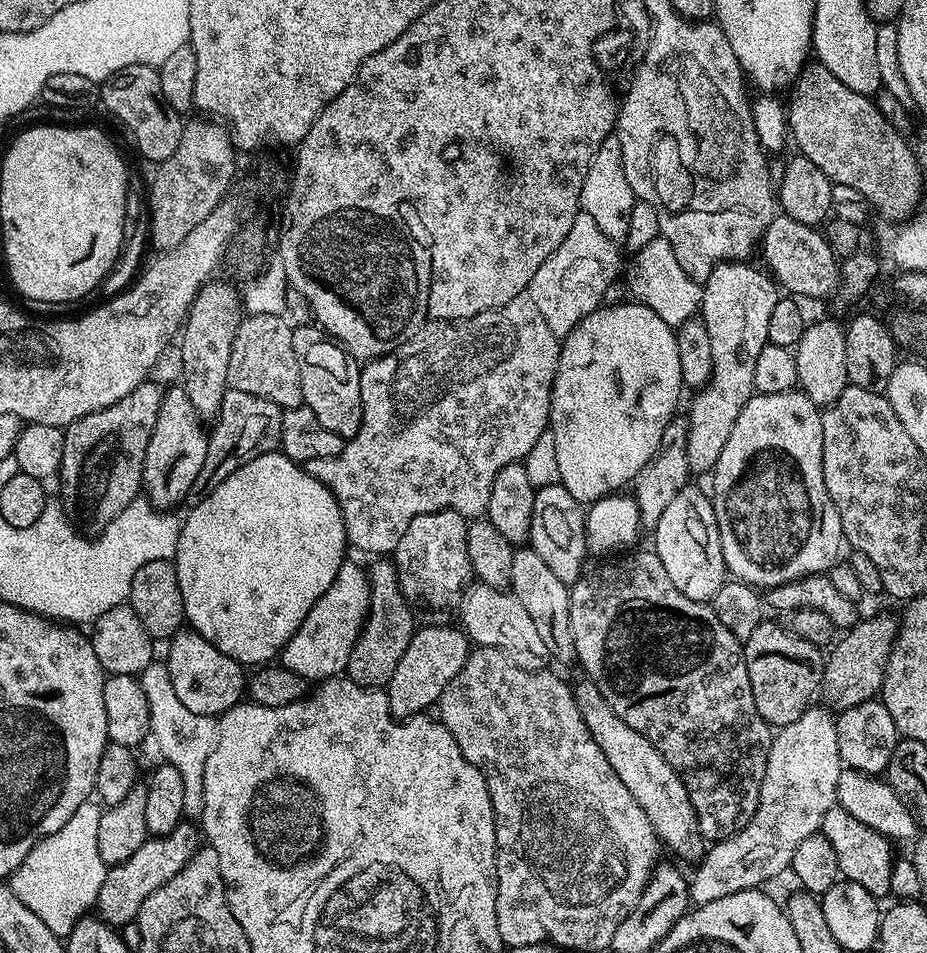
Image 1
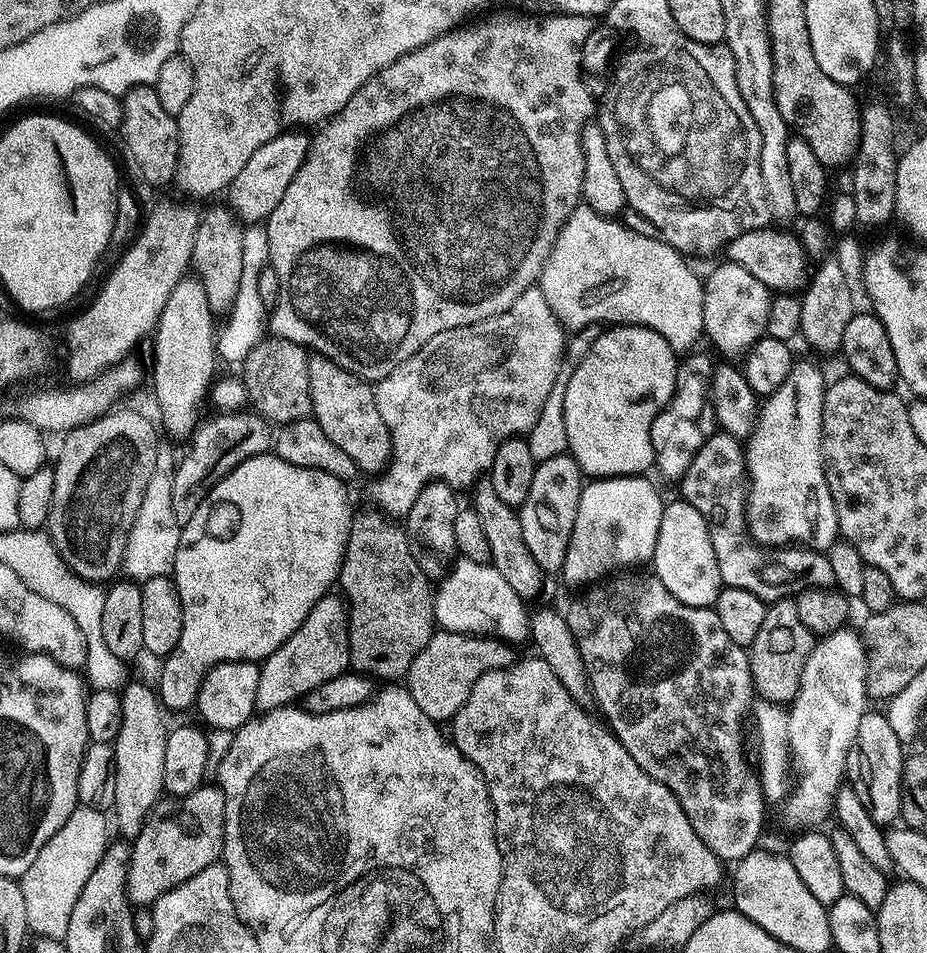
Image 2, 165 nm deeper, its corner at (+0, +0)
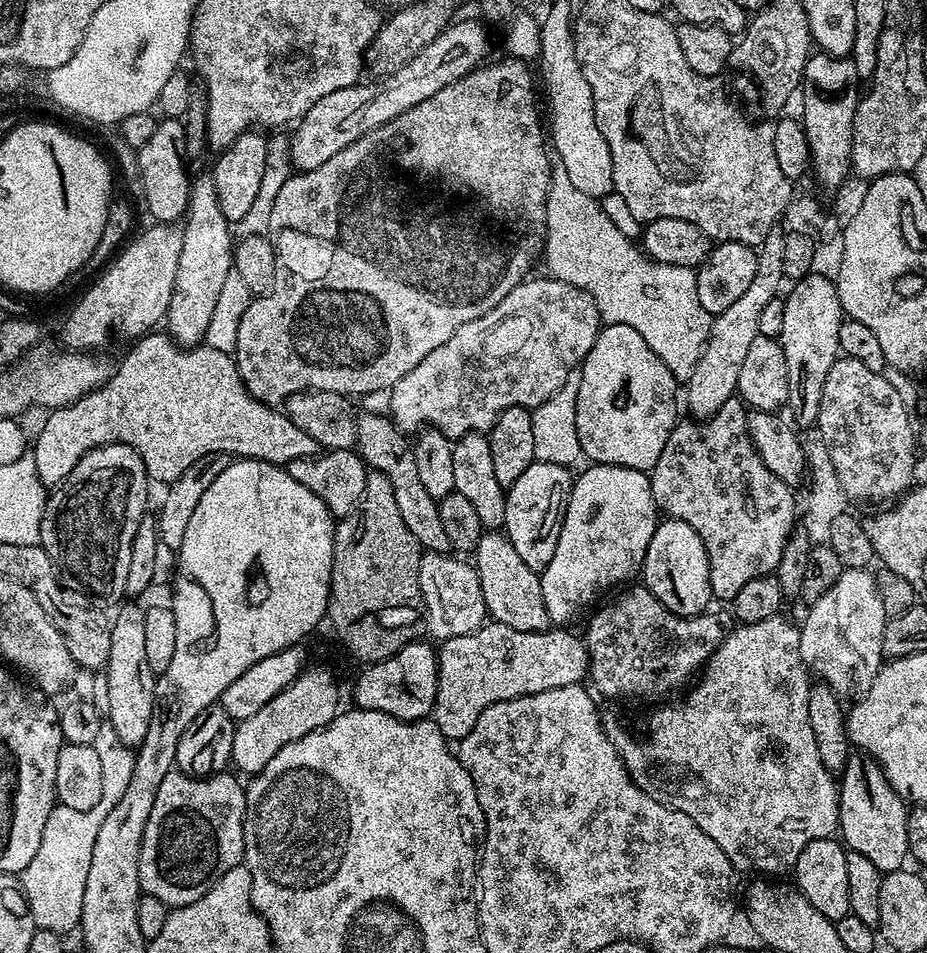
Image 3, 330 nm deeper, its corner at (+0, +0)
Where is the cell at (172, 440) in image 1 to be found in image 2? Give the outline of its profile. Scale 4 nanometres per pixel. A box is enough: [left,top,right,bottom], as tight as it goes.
[151,278,218,433]

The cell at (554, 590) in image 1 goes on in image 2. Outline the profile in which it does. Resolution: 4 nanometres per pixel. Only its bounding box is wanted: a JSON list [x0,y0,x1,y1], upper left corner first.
[470,478,546,598]

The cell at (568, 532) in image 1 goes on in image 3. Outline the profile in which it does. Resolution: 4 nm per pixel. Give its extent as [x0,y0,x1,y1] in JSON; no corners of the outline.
[503,460,574,573]

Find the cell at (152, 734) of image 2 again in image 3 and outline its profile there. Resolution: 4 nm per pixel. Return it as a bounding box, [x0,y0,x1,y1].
[106,602,157,746]

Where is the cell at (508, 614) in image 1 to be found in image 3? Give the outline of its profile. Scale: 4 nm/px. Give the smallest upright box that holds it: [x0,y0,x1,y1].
[418,551,488,642]

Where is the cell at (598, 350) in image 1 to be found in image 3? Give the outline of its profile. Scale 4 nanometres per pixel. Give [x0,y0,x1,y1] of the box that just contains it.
[576,324,678,473]

